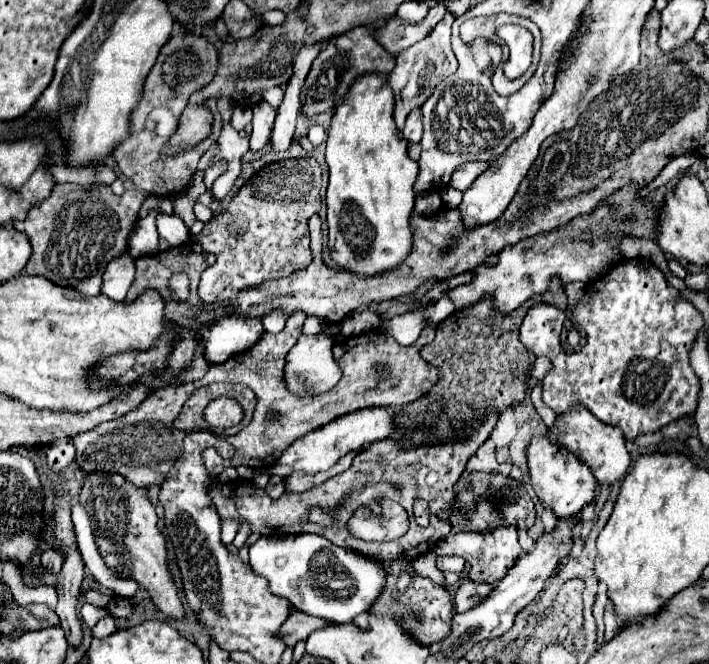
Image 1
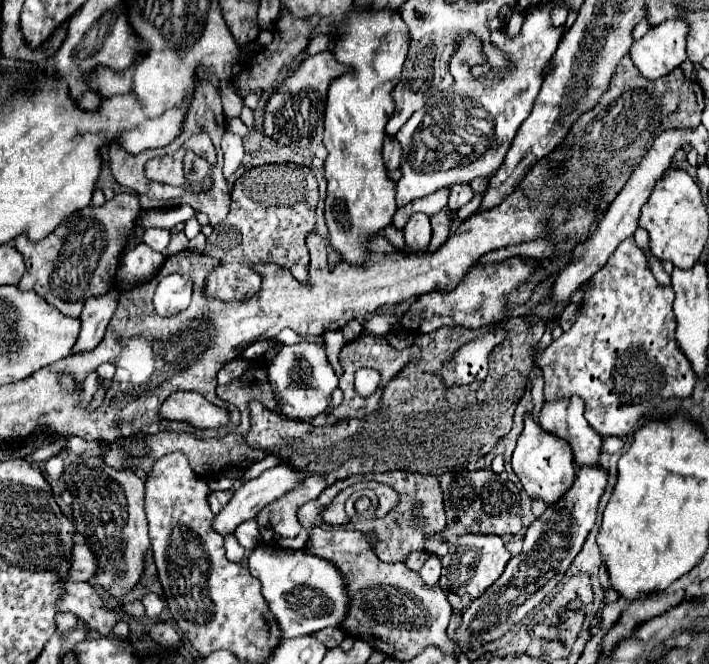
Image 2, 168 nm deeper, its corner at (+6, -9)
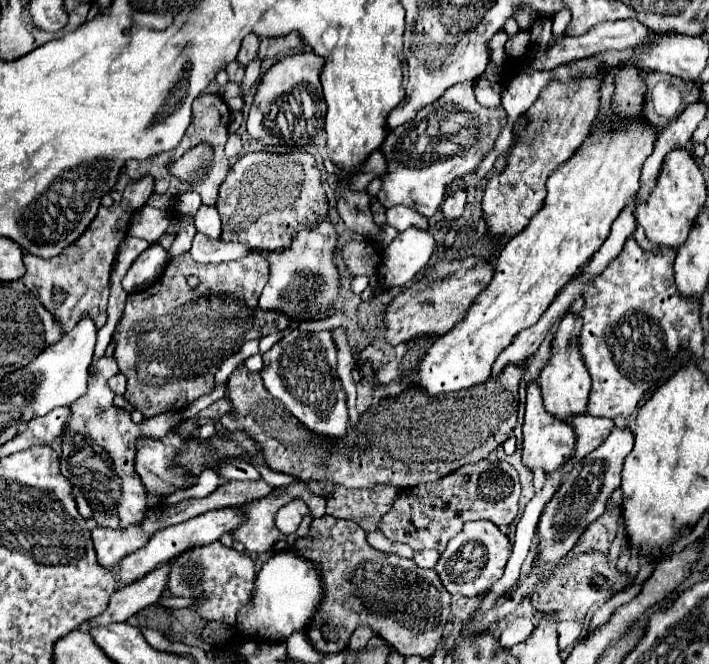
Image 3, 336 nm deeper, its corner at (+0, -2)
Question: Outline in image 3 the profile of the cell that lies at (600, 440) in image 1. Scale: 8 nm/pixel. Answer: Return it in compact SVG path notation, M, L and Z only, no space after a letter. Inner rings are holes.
M568 312L562 320L560 326L552 338L550 344L550 358L544 364L542 372L540 372L540 388L542 388L542 398L544 398L544 406L550 414L554 414L560 420L570 420L576 414L586 412L586 404L588 404L588 394L590 394L590 374L584 368L584 362L580 358L580 316Z

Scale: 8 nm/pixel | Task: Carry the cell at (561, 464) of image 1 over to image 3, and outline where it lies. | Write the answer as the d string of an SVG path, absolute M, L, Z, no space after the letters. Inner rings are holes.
M528 382L526 414L524 414L524 450L522 450L524 464L530 466L532 470L542 468L544 472L554 472L560 466L564 466L566 460L572 458L574 444L576 444L576 434L570 422L560 422L558 418L552 418L552 414L544 410L540 386L536 382Z

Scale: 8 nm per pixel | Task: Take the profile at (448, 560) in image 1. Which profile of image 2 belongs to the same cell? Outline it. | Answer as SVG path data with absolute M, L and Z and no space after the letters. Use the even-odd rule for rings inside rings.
M428 557L426 563L424 563L424 567L422 567L418 573L420 573L420 577L424 579L426 585L438 585L440 569L442 569L440 559L438 559L438 557Z

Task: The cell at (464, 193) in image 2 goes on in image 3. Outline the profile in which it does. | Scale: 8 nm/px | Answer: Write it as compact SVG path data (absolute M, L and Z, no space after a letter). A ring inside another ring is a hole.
M456 190L456 192L450 192L446 196L446 200L442 202L442 214L444 214L444 220L446 222L452 222L452 220L458 220L464 212L464 204L466 204L466 192L464 190Z

